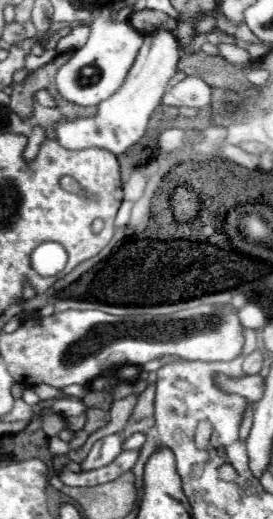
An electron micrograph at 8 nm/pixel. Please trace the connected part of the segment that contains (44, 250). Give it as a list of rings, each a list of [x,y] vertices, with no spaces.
[[[56,242],[40,244],[32,254],[32,268],[40,276],[56,276],[66,266],[66,250]]]

